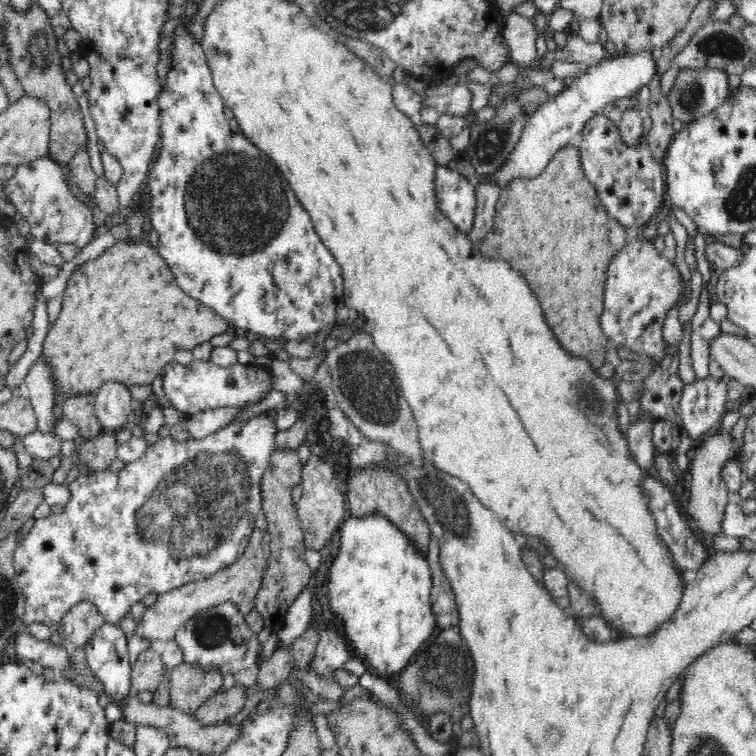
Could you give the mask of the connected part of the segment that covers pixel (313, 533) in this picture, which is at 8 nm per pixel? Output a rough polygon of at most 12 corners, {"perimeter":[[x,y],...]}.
{"perimeter":[[314,452],[295,504],[305,546],[321,551],[346,502],[331,464]]}

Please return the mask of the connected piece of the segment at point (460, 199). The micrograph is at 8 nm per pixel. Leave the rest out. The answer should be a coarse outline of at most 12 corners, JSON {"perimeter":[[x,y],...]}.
{"perimeter":[[436,164],[434,195],[458,230],[470,232],[475,187],[458,168]]}

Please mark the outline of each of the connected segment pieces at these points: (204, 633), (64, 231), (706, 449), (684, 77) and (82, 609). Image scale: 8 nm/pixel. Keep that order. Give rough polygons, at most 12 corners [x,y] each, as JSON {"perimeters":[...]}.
{"perimeters":[[[234,602],[196,613],[175,641],[188,664],[259,684],[256,633]],[[47,156],[16,167],[2,190],[31,234],[82,249],[92,211]],[[732,434],[693,448],[688,510],[710,548],[733,501],[722,476]],[[716,67],[679,71],[667,96],[686,125],[717,109],[732,87]],[[80,601],[60,621],[58,633],[81,647],[105,624],[90,601]]]}

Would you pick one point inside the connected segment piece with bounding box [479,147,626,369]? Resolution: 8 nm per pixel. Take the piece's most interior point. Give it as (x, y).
(552, 227)

